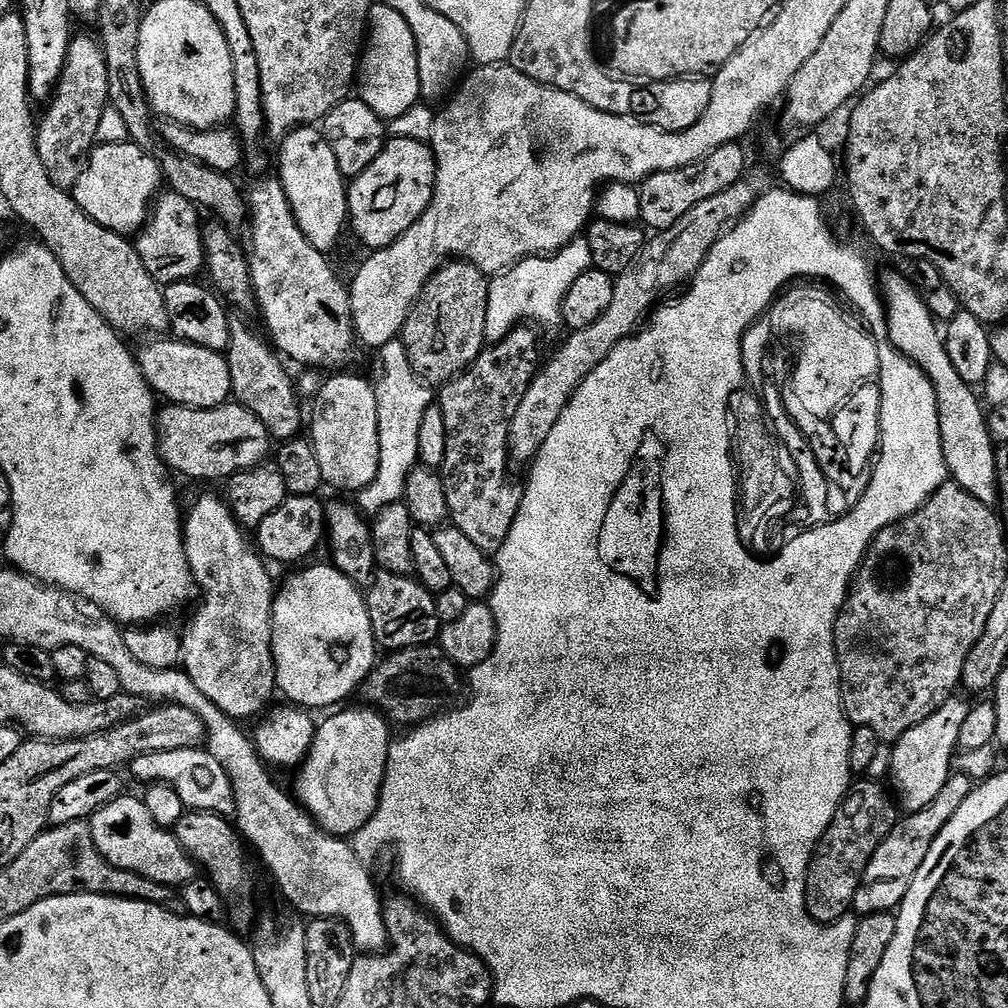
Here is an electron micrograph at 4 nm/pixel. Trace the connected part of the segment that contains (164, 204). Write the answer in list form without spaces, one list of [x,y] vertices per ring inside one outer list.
[[[171,190],[159,193],[150,219],[135,237],[136,253],[142,258],[142,266],[150,270],[156,283],[161,286],[192,280],[205,271],[204,238],[202,235],[201,209],[190,203],[182,194]]]

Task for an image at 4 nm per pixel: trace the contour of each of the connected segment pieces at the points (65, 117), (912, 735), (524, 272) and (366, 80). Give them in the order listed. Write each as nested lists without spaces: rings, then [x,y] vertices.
[[[73,35],[64,72],[56,83],[52,99],[47,101],[44,117],[41,120],[39,117],[35,129],[36,149],[54,186],[65,190],[75,188],[92,149],[98,143],[98,121],[109,106],[103,48],[93,37],[91,40],[88,36]]]
[[[959,698],[947,700],[942,707],[934,710],[934,714],[930,714],[930,718],[926,718],[926,722],[918,722],[918,726],[906,730],[906,734],[902,734],[902,738],[898,738],[892,744],[890,781],[892,780],[893,785],[891,784],[891,787],[897,788],[894,796],[899,807],[905,813],[926,810],[926,806],[930,806],[930,802],[934,802],[934,798],[938,798],[938,794],[942,791],[942,786],[946,786],[949,776],[953,775],[954,757],[960,748],[958,734],[962,734],[962,721],[966,719],[969,707],[969,701],[959,700]]]
[[[577,238],[561,252],[553,252],[551,256],[531,256],[528,260],[513,264],[507,272],[499,273],[488,285],[485,339],[497,341],[506,338],[513,328],[525,322],[536,326],[559,325],[565,294],[570,286],[574,286],[574,282],[578,282],[582,273],[591,267],[592,255],[588,241]]]
[[[379,2],[373,3],[368,9],[368,27],[366,39],[358,65],[358,96],[387,122],[406,114],[420,100],[420,82],[422,73],[418,66],[418,50],[414,42],[414,34],[407,24],[406,18],[398,14],[398,10],[390,10],[390,6],[382,6]]]

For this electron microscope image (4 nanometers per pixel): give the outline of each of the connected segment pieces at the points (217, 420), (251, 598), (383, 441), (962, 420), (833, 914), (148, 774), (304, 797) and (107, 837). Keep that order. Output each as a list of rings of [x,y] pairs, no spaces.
[[[235,402],[219,404],[217,408],[187,408],[181,404],[161,407],[156,418],[156,442],[169,469],[192,480],[224,482],[235,472],[259,468],[270,456],[266,426]]]
[[[208,492],[198,497],[183,521],[184,549],[200,605],[188,629],[182,632],[182,671],[233,720],[244,722],[247,716],[259,717],[278,692],[272,657],[274,584],[272,588],[269,565],[250,540],[248,545],[245,529],[228,509],[223,495]]]
[[[401,339],[391,340],[379,349],[380,370],[374,382],[378,398],[379,466],[376,480],[357,493],[356,504],[365,515],[373,516],[390,504],[399,503],[405,492],[406,478],[419,463],[418,435],[422,417],[433,405],[435,393],[413,372]]]
[[[888,272],[884,277],[879,277],[878,287],[884,301],[884,312],[888,315],[888,340],[903,356],[913,360],[936,387],[942,454],[949,477],[955,484],[962,486],[962,490],[974,494],[978,502],[989,506],[995,505],[998,500],[997,445],[992,439],[992,431],[988,428],[985,405],[977,389],[964,382],[958,371],[954,370],[941,325],[933,320],[923,296],[920,295],[919,287],[909,277],[908,280],[900,272]]]
[[[871,778],[857,779],[834,814],[834,822],[830,822],[818,842],[808,867],[804,901],[810,918],[820,924],[829,926],[853,911],[852,903],[864,883],[866,866],[870,866],[878,846],[894,830],[898,804],[884,786]]]
[[[204,748],[190,750],[166,750],[162,754],[146,754],[132,761],[130,771],[141,780],[141,785],[170,784],[178,790],[185,809],[194,812],[217,812],[219,816],[231,817],[235,810],[234,790],[226,770]]]
[[[364,706],[361,709],[361,712],[337,711],[332,714],[337,714],[337,716],[330,717],[325,724],[321,723],[316,729],[312,745],[308,747],[308,755],[305,756],[303,764],[299,765],[298,771],[295,773],[297,776],[294,796],[301,808],[305,809],[325,832],[341,838],[355,837],[356,832],[362,830],[362,826],[366,826],[366,822],[370,822],[380,801],[380,791],[386,774],[390,747],[389,721],[371,707]]]
[[[122,794],[116,800],[111,800],[90,817],[94,846],[98,846],[98,854],[102,854],[102,858],[106,858],[106,862],[110,862],[116,868],[133,872],[168,888],[179,889],[191,880],[197,879],[198,865],[184,851],[175,831],[158,826],[158,822],[150,818],[150,810],[146,810],[139,795],[128,795]]]

